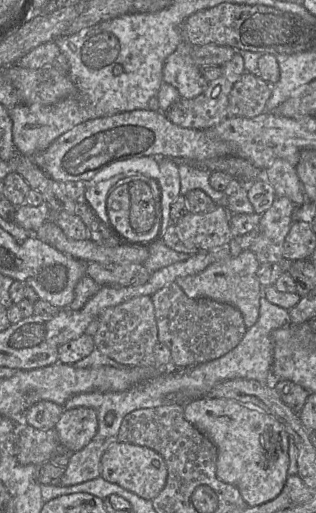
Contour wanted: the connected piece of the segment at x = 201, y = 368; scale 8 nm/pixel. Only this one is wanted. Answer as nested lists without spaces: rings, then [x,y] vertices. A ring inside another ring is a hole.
[[[261,293],[259,317],[256,323],[247,328],[241,341],[223,356],[192,367],[170,367],[168,371],[158,377],[141,382],[128,390],[119,392],[86,392],[69,398],[63,405],[64,409],[89,407],[97,413],[98,429],[95,439],[115,437],[120,429],[125,415],[141,408],[151,408],[161,405],[185,405],[190,401],[202,398],[216,384],[230,379],[243,378],[256,380],[264,384],[272,384],[274,378],[271,374],[273,361],[272,332],[289,324],[289,310],[270,303]],[[108,411],[115,412],[115,419],[111,425],[106,424],[105,415]]]

